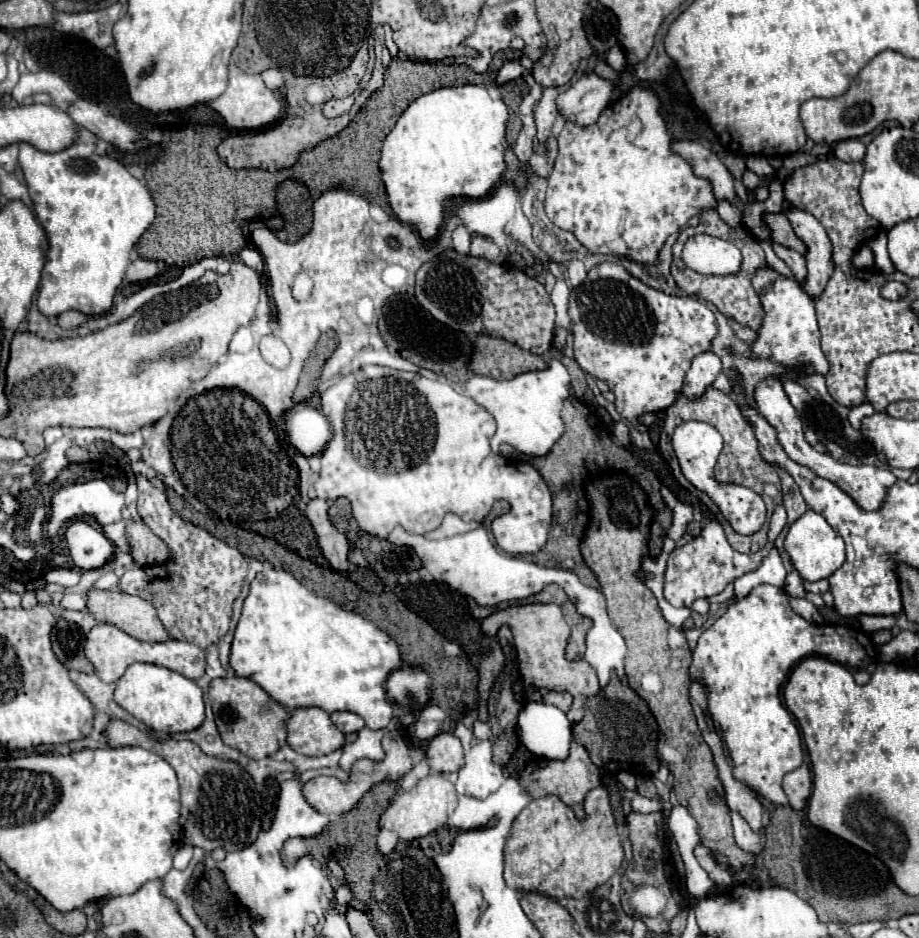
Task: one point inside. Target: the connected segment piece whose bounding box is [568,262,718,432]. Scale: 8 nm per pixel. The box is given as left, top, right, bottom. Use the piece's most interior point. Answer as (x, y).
(640, 341)

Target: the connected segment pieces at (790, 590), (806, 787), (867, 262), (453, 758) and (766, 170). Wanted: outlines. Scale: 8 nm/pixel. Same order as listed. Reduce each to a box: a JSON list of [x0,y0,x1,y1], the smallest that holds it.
[[784,570,804,598],[782,764,812,812],[852,246,874,268],[426,734,464,772],[746,156,774,178]]

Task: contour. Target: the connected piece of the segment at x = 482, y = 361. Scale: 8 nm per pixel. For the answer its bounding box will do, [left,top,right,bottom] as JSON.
[470,336,548,380]

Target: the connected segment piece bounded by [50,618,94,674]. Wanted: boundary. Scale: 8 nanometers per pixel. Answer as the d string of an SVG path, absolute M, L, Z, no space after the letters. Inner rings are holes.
M60 618L56 622L56 626L52 628L50 640L52 640L52 650L54 650L56 658L68 670L78 670L78 672L86 672L86 674L94 672L94 666L84 656L86 636L76 624L66 622L66 620Z

